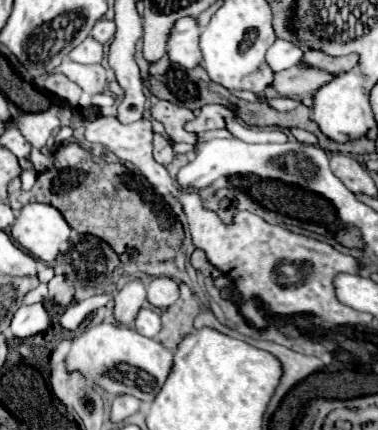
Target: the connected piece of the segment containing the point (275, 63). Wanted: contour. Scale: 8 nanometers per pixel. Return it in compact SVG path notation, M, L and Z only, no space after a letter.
M279 40L279 42L271 44L271 48L265 54L265 60L273 72L279 72L279 70L287 70L287 68L295 66L301 60L301 54L303 52L299 46Z

